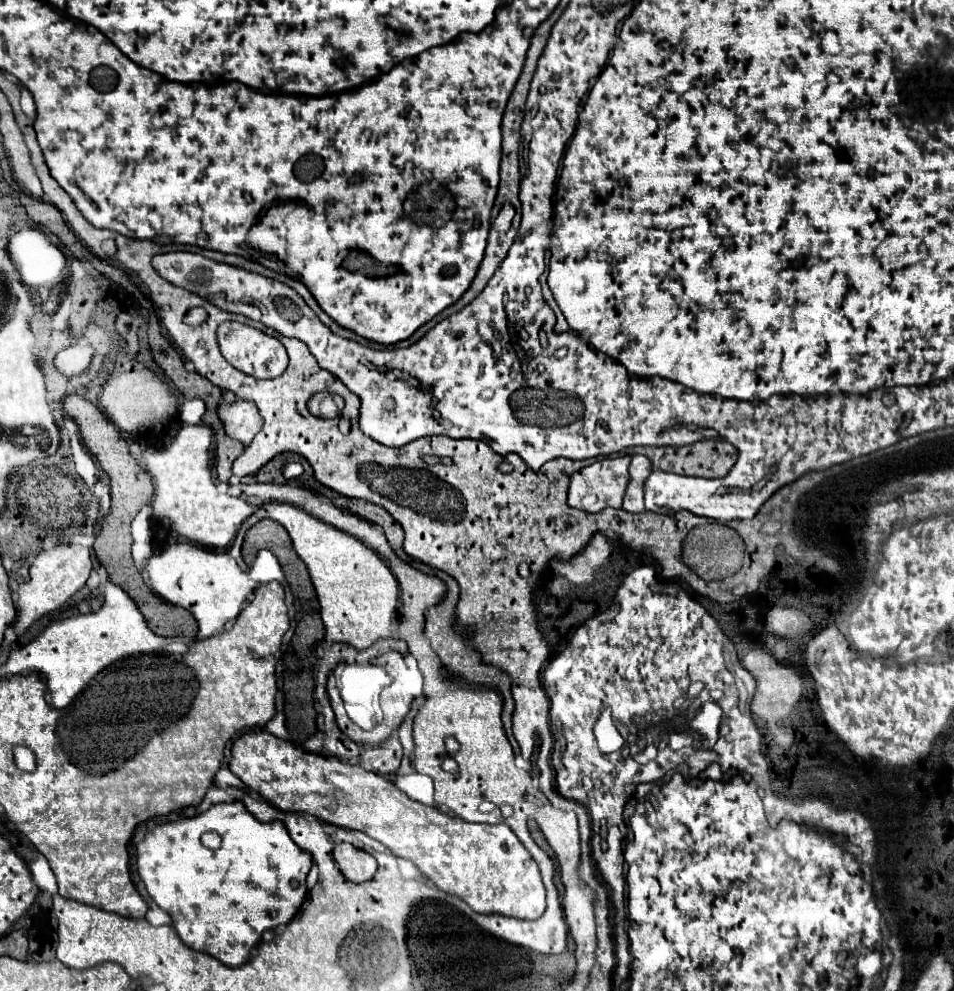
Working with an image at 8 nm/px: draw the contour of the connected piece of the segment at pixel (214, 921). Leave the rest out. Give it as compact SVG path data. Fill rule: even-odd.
M232 801L216 803L194 817L182 817L178 821L156 825L140 843L136 843L136 865L150 897L172 917L178 937L190 949L208 953L220 963L236 967L244 963L264 931L286 925L296 915L308 893L306 875L312 867L312 859L310 853L300 851L290 839L282 821L262 823L246 811L242 801ZM208 831L222 837L222 845L218 849L204 847L200 837Z

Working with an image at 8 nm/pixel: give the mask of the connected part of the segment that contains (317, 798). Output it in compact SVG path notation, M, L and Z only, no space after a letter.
M246 731L232 743L232 757L228 769L250 789L260 793L260 797L274 805L280 811L290 813L308 813L318 819L324 819L336 827L356 829L372 839L384 843L394 855L412 861L426 877L430 877L442 891L458 895L464 899L476 913L500 913L516 919L538 919L546 909L546 889L538 871L536 861L530 857L526 847L508 829L508 825L490 825L490 823L468 823L462 817L448 815L438 807L430 807L410 799L394 783L352 765L340 757L326 757L310 753L302 747L296 747L290 741L278 739L268 731Z

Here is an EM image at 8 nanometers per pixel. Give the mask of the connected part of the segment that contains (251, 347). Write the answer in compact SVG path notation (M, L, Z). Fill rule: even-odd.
M228 321L226 325L218 327L218 345L222 355L228 359L228 363L232 363L236 369L240 369L246 375L252 375L256 379L274 379L278 375L284 373L286 365L288 365L288 355L284 345L280 345L278 339L248 327L244 323L234 323Z

